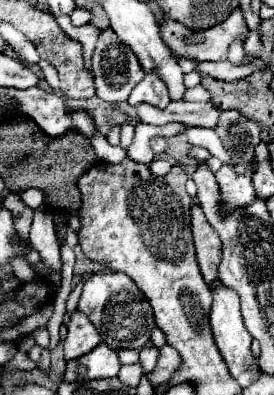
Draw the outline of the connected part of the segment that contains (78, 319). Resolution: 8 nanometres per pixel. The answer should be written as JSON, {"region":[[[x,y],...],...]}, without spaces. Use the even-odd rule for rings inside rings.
{"region":[[[74,311],[70,325],[68,325],[68,337],[64,339],[66,361],[82,357],[84,353],[92,351],[100,341],[102,341],[102,337],[98,335],[98,331],[90,323],[90,319],[84,313]]]}

